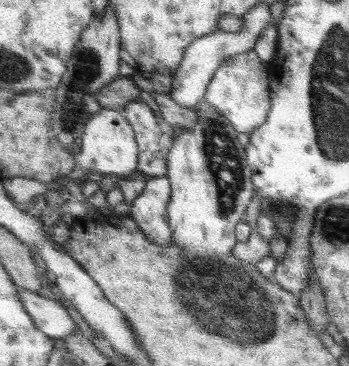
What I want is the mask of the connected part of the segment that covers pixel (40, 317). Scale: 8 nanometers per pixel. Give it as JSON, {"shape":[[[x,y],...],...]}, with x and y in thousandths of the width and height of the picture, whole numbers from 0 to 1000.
{"shape":[[[54,787],[52,806],[97,874],[100,893],[132,915],[178,923],[226,904],[198,852],[160,820],[129,814],[72,787]]]}

